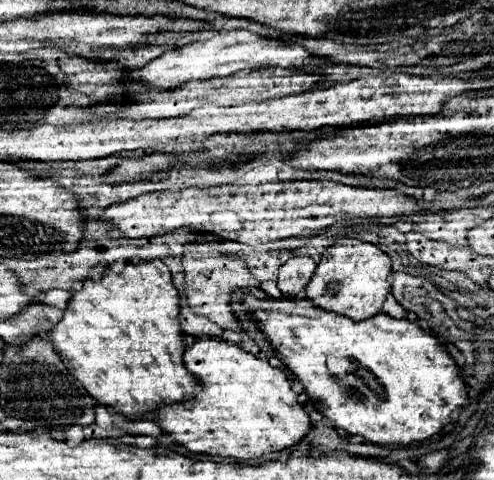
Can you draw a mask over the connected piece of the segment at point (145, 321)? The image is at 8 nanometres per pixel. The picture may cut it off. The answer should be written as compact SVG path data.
M154 259L126 263L120 273L108 267L100 281L86 279L82 289L72 293L60 323L48 331L48 339L56 347L62 363L96 401L114 407L114 411L126 417L146 415L160 405L184 401L200 391L198 381L184 369L182 363L184 341L178 323L178 303L178 291L172 285L170 269L164 265L164 261Z

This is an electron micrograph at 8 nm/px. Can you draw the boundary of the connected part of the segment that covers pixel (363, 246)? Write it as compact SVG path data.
M346 239L344 243L330 245L322 253L320 263L306 287L306 297L326 311L346 315L354 321L364 321L380 313L382 303L390 293L388 283L390 271L392 271L390 257L376 245L364 243L360 239Z

